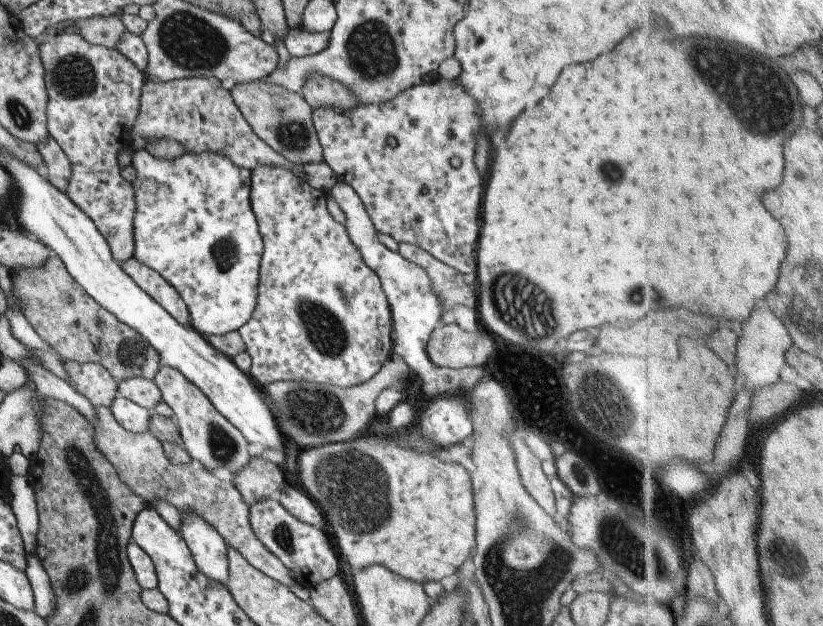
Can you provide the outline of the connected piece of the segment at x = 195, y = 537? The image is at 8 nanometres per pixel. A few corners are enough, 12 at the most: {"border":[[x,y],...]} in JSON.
{"border":[[181,511],[179,534],[199,572],[225,585],[227,546],[195,513]]}

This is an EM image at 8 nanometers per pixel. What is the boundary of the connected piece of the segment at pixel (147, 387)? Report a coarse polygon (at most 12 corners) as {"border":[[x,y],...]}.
{"border":[[117,382],[116,394],[148,410],[162,400],[154,382]]}

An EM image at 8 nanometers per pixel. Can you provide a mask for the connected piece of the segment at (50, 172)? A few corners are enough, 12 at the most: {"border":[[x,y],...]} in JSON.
{"border":[[50,136],[35,146],[44,162],[41,174],[65,193],[70,160]]}

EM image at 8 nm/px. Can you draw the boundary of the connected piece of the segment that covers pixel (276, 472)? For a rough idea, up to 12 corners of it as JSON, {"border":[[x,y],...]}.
{"border":[[252,450],[232,485],[250,507],[285,484],[283,470]]}

